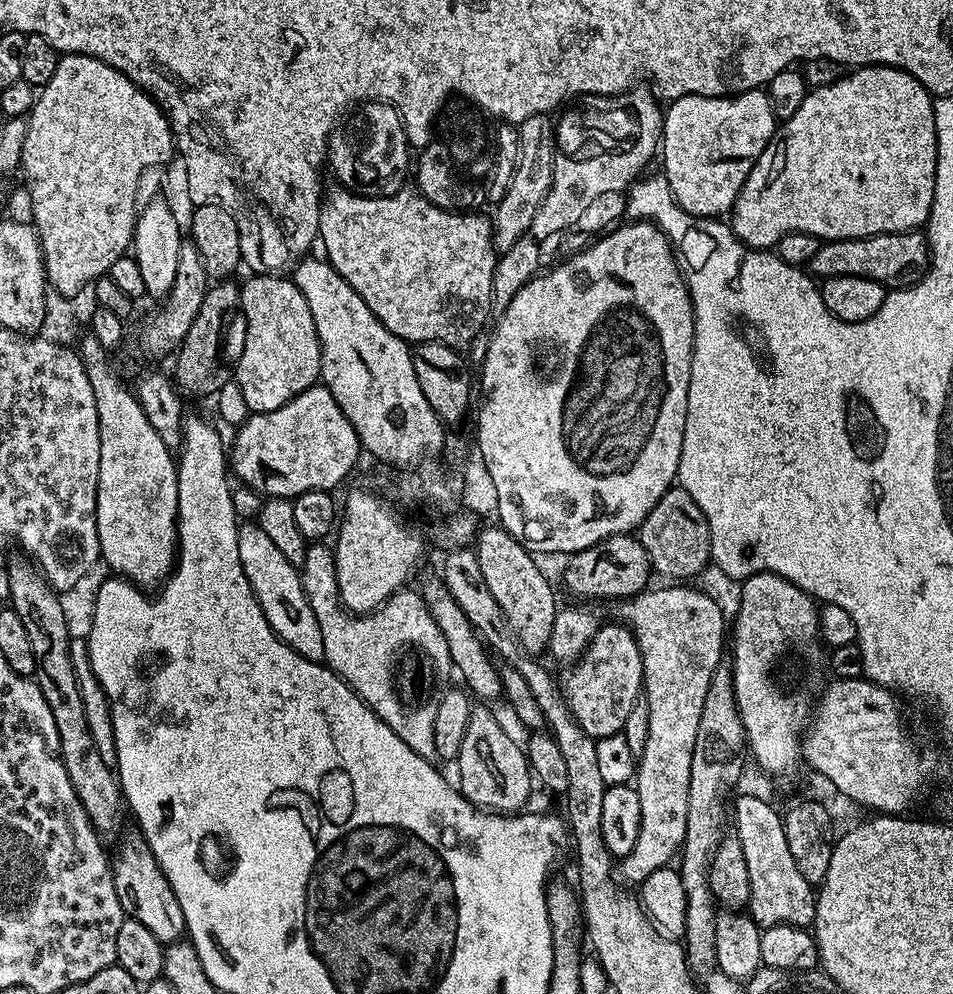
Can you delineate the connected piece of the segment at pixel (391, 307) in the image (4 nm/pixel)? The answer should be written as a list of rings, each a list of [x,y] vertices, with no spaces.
[[[405,186],[393,196],[365,196],[352,190],[339,190],[340,192],[327,193],[326,199],[320,205],[320,235],[319,243],[324,243],[323,255],[329,264],[370,306],[370,310],[380,319],[386,330],[393,332],[400,340],[411,342],[413,345],[422,342],[442,342],[446,346],[457,350],[464,350],[472,341],[481,335],[488,315],[494,312],[494,289],[496,286],[496,262],[498,253],[492,241],[492,221],[487,215],[479,216],[476,210],[449,210],[434,206],[425,196],[421,196],[415,187]]]

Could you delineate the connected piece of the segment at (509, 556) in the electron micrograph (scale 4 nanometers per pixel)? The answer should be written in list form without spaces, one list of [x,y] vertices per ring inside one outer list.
[[[499,526],[481,527],[474,541],[474,551],[478,566],[482,566],[482,578],[486,578],[486,586],[490,586],[494,602],[502,606],[502,614],[506,614],[506,622],[516,636],[516,641],[529,656],[539,657],[540,651],[543,653],[547,649],[552,637],[558,603],[551,582],[536,565],[537,557]]]

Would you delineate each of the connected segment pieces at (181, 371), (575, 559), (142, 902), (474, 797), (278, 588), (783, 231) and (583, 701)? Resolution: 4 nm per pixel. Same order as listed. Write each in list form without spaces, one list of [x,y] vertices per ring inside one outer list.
[[[224,278],[221,279],[219,282],[213,283],[211,287],[208,289],[208,293],[206,294],[206,298],[202,298],[202,307],[198,309],[198,314],[196,317],[194,317],[194,322],[190,326],[190,330],[186,330],[186,334],[184,335],[184,340],[181,344],[175,349],[174,357],[176,356],[176,374],[174,373],[174,384],[177,389],[181,393],[186,394],[186,392],[189,392],[192,396],[210,396],[210,398],[215,397],[218,393],[221,392],[224,386],[230,381],[230,368],[228,365],[228,368],[226,365],[223,364],[222,361],[220,361],[220,351],[224,348],[224,327],[227,326],[228,323],[231,322],[232,319],[237,319],[238,313],[240,312],[240,284],[235,281],[235,279],[232,278]]]
[[[635,535],[608,536],[594,546],[571,553],[564,568],[564,584],[576,596],[586,596],[594,600],[623,601],[636,596],[649,587],[648,576],[653,575],[652,564],[639,539]]]
[[[132,830],[128,840],[123,840],[119,841],[115,849],[116,856],[114,852],[112,877],[114,890],[118,890],[118,902],[125,917],[142,922],[142,926],[146,926],[146,930],[150,930],[150,934],[154,934],[154,938],[158,938],[161,944],[175,944],[186,932],[182,906],[178,906],[178,898],[174,898],[174,890],[166,874],[162,874],[150,846],[139,831]]]
[[[488,706],[473,707],[466,735],[462,738],[458,765],[460,764],[460,793],[477,809],[501,814],[516,814],[525,807],[532,792],[534,775],[528,765],[525,749],[512,741],[512,736],[496,721]]]
[[[254,522],[240,524],[238,554],[242,558],[242,570],[246,570],[252,593],[258,598],[262,614],[266,614],[266,622],[270,622],[274,634],[278,634],[286,646],[302,654],[302,658],[323,661],[322,630],[318,630],[318,618],[314,618],[314,610],[310,610],[298,568],[286,560],[282,551]]]
[[[877,64],[860,66],[849,72],[852,72],[849,76],[848,73],[841,75],[840,80],[830,86],[811,89],[806,102],[802,102],[802,107],[794,113],[794,118],[783,121],[777,127],[776,135],[772,137],[766,150],[750,170],[730,213],[732,233],[747,248],[772,250],[777,247],[784,236],[792,233],[817,236],[821,241],[827,242],[829,240],[866,238],[883,232],[910,232],[923,229],[927,225],[928,215],[934,202],[934,178],[936,177],[936,127],[934,126],[932,93],[926,91],[910,73],[903,72],[901,68],[887,68],[884,64]]]
[[[601,623],[588,648],[562,676],[562,695],[578,726],[594,737],[623,733],[624,723],[644,686],[644,667],[638,642],[627,623]]]

